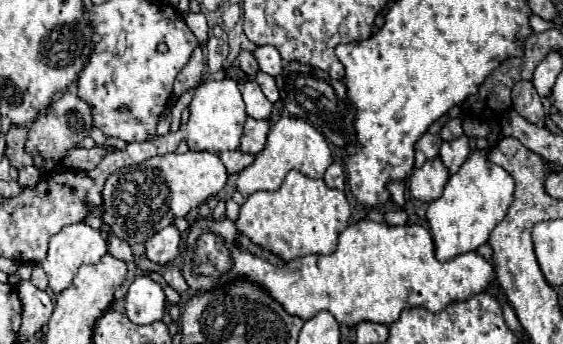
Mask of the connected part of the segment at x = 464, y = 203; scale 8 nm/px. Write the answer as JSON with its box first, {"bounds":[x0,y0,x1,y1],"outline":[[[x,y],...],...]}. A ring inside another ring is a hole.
{"bounds":[426,150,514,262],"outline":[[[474,150],[462,164],[462,168],[450,176],[442,196],[428,204],[426,220],[430,226],[430,234],[434,238],[436,258],[440,262],[452,260],[458,254],[472,252],[478,246],[486,244],[490,232],[506,216],[512,204],[514,192],[512,176],[502,166],[490,164],[486,156],[488,156],[486,150]]]}

